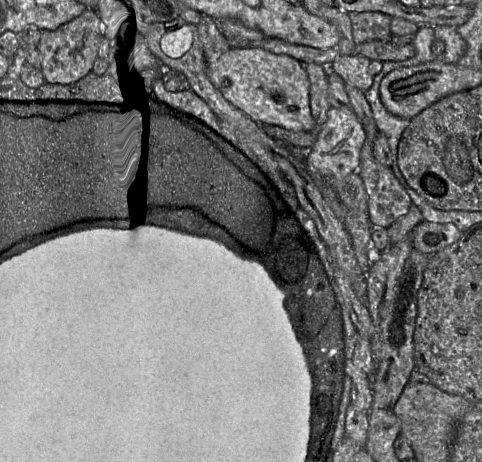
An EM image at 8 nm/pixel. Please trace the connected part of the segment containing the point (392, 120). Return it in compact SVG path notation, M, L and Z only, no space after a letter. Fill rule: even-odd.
M383 74L375 76L371 88L364 95L371 107L379 134L385 135L388 139L393 163L393 161L397 161L398 145L410 120L391 114L383 105L380 97L382 77Z

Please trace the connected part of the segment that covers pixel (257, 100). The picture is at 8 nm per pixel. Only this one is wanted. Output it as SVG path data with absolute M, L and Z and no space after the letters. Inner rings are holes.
M231 47L216 61L207 64L207 75L223 97L253 121L261 125L276 125L288 130L316 133L316 122L310 108L310 82L301 61L262 48Z

